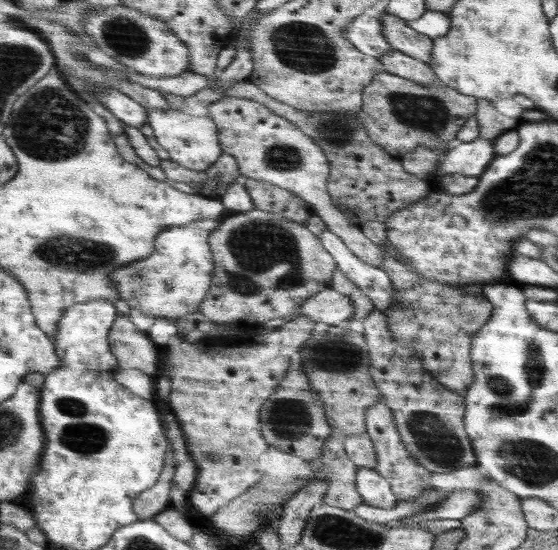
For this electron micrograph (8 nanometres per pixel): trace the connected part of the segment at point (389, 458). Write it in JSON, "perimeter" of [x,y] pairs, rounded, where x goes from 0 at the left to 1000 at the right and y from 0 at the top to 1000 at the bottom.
{"perimeter":[[[676,731],[658,742],[654,747],[656,785],[661,787],[672,824],[676,824],[676,847],[672,855],[697,875],[708,902],[715,907],[737,907],[754,900],[758,893],[772,889],[772,864],[774,860],[762,855],[754,844],[740,829],[729,825],[726,807],[715,796],[711,785],[703,745],[697,744],[688,731]]]}

